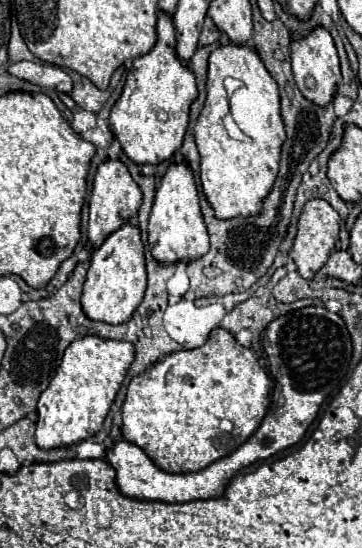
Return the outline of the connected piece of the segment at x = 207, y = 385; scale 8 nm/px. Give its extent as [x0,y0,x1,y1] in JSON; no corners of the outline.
[121,328,273,474]

